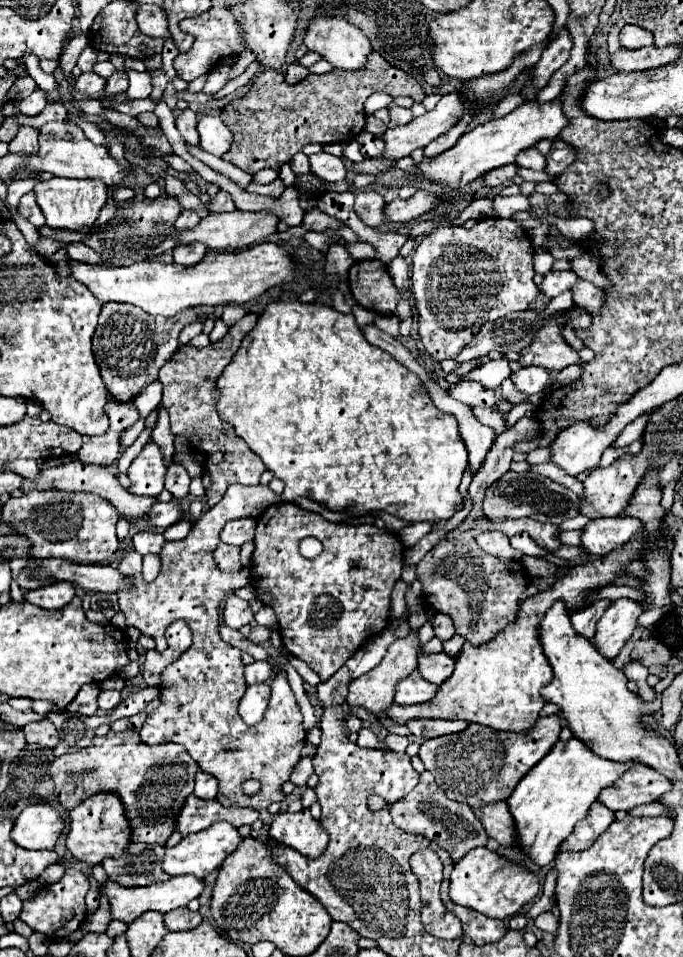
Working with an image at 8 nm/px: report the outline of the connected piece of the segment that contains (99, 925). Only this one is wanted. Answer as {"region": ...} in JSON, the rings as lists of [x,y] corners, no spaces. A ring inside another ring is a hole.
{"region":[[[100,898],[100,908],[96,910],[96,914],[92,916],[90,922],[86,922],[86,930],[94,930],[94,932],[106,932],[108,924],[112,922],[112,916],[110,916],[110,902],[108,898]]]}

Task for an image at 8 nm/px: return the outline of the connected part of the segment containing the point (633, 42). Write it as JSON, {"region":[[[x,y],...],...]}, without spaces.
{"region":[[[626,24],[626,26],[620,30],[620,44],[622,44],[622,48],[628,48],[628,50],[644,48],[644,46],[652,46],[652,36],[650,36],[650,32],[646,32],[644,28]]]}

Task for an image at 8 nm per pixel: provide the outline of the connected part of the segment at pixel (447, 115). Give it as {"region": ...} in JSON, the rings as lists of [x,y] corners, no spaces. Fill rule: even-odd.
{"region":[[[450,92],[446,96],[442,96],[442,100],[438,102],[438,106],[430,112],[426,112],[424,116],[420,118],[414,118],[410,124],[406,126],[394,126],[394,128],[388,128],[384,132],[384,152],[380,158],[364,158],[362,162],[356,162],[352,164],[352,170],[358,172],[358,174],[372,174],[372,176],[382,176],[386,174],[388,170],[392,170],[396,166],[396,162],[404,156],[410,156],[416,148],[424,148],[426,144],[430,144],[432,140],[436,140],[440,134],[444,134],[448,128],[452,128],[458,120],[458,116],[462,116],[462,112],[466,110],[468,104],[464,104],[464,98],[460,92]]]}

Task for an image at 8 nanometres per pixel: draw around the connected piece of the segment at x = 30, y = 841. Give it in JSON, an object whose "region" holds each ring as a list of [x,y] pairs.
{"region":[[[34,804],[14,820],[10,838],[26,850],[52,850],[62,828],[64,822],[50,804]]]}

